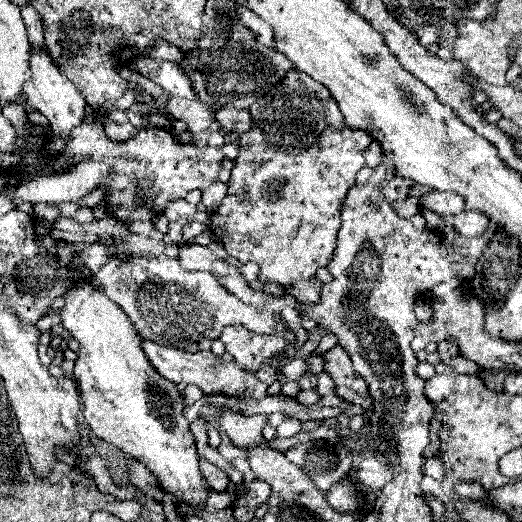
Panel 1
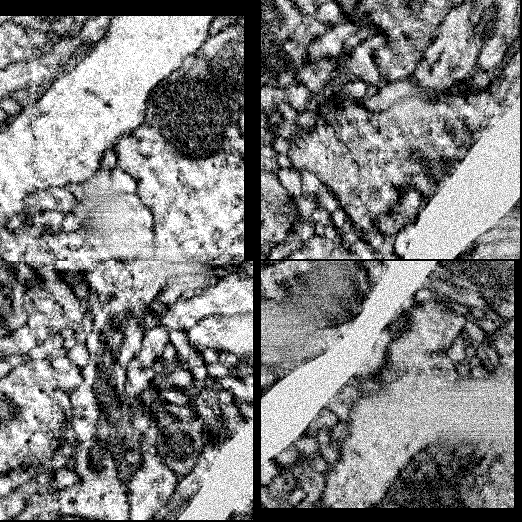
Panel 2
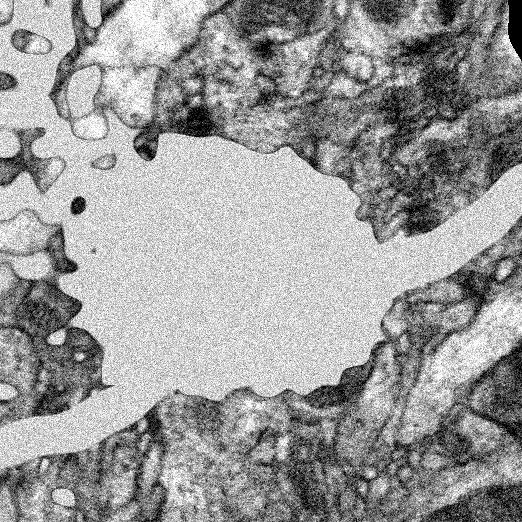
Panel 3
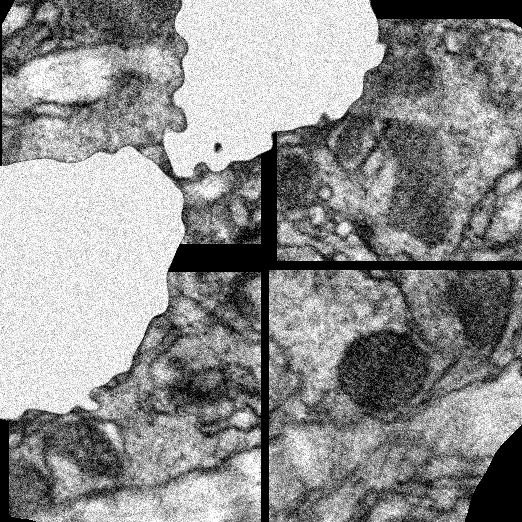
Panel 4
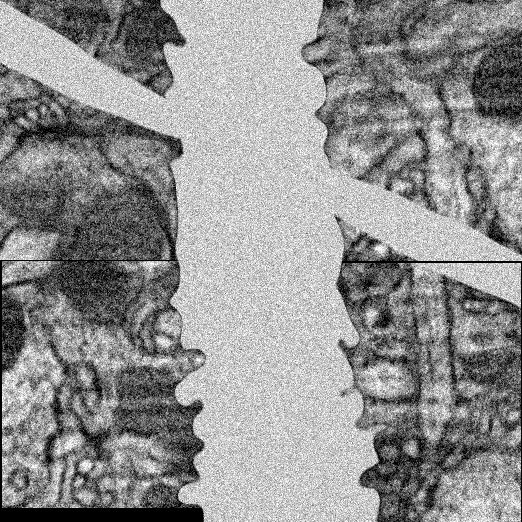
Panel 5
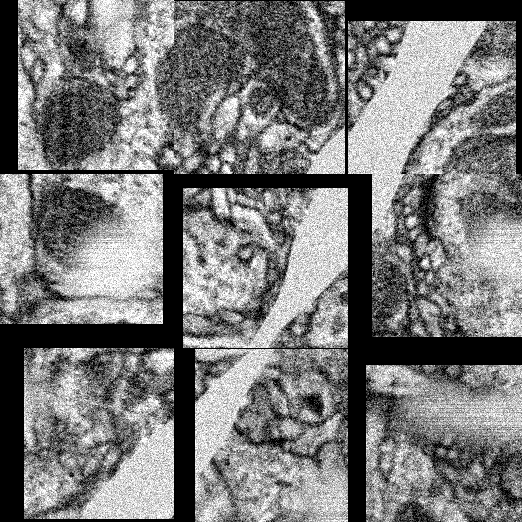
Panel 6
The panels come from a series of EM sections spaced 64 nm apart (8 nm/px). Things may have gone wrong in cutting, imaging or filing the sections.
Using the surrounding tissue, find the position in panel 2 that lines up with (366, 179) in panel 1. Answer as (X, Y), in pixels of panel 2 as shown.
(120, 180)

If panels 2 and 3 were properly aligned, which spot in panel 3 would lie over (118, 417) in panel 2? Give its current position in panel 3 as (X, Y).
(408, 107)

